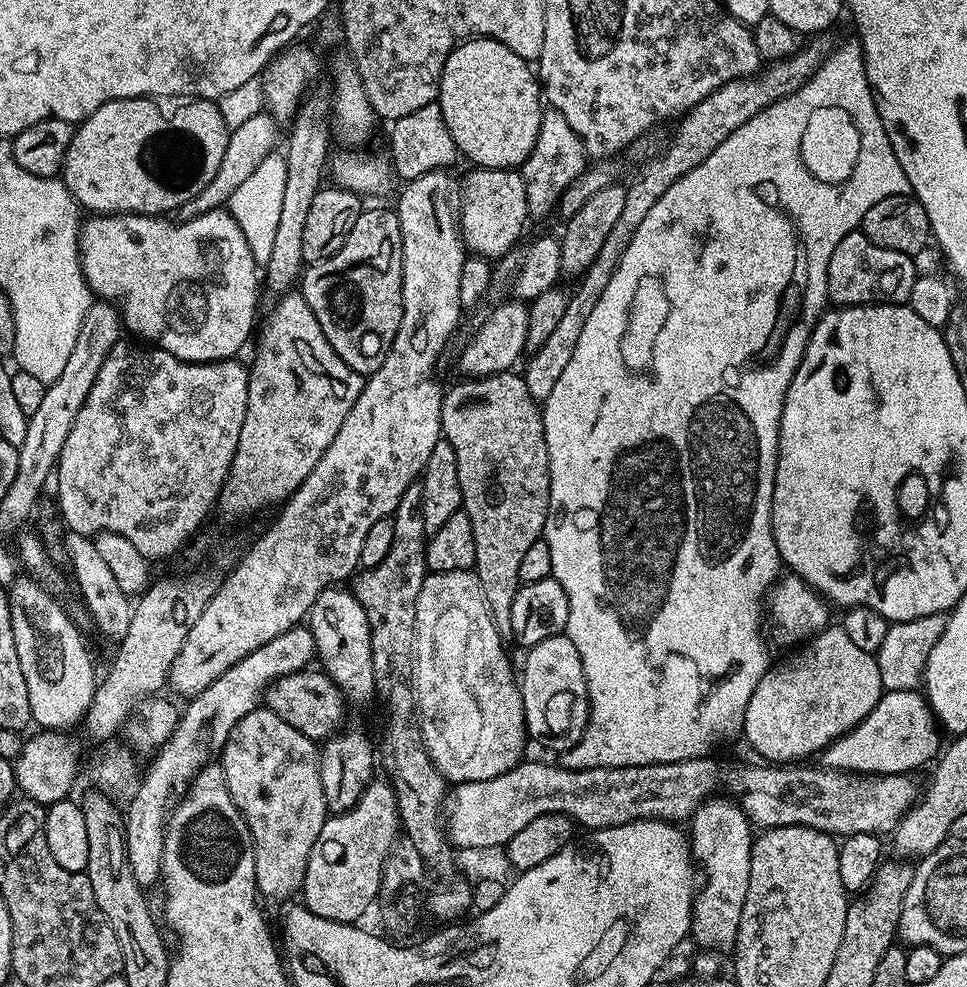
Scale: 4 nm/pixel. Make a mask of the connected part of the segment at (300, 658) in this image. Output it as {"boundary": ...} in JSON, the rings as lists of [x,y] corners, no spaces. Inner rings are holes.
{"boundary":[[[307,626],[291,628],[278,634],[278,638],[270,638],[266,646],[258,646],[258,650],[246,654],[246,658],[234,662],[226,674],[214,678],[206,690],[187,701],[188,706],[180,720],[175,721],[171,734],[155,751],[154,760],[149,764],[128,810],[124,812],[128,864],[141,887],[150,888],[161,877],[164,825],[167,823],[168,809],[176,795],[183,793],[192,783],[202,766],[213,759],[212,739],[217,736],[217,741],[227,740],[230,730],[234,730],[239,720],[261,707],[264,692],[275,680],[286,674],[305,671],[315,656],[316,643],[312,631]]]}

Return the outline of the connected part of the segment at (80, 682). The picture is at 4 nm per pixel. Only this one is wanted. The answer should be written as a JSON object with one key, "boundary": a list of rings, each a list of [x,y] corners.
{"boundary":[[[27,574],[17,575],[8,593],[14,650],[18,650],[22,678],[26,678],[33,721],[44,730],[69,730],[87,717],[98,675],[75,622],[52,596],[39,580]]]}

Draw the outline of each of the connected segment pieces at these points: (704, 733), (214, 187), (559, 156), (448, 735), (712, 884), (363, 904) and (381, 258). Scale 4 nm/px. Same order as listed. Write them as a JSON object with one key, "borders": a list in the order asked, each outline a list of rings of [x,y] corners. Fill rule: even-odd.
{"borders":[[[[851,39],[837,48],[835,45],[820,63],[819,70],[797,92],[766,106],[766,110],[754,114],[750,122],[742,122],[702,166],[694,166],[690,174],[678,178],[678,182],[654,202],[650,214],[642,218],[642,226],[633,234],[630,246],[626,246],[606,290],[602,290],[602,298],[598,298],[590,318],[586,318],[582,338],[578,338],[578,346],[574,346],[574,355],[566,362],[562,378],[558,378],[554,390],[550,390],[550,398],[543,401],[546,450],[550,458],[550,502],[542,539],[550,546],[551,579],[558,580],[568,595],[570,614],[564,632],[570,642],[574,642],[578,658],[582,658],[588,701],[592,704],[582,738],[570,751],[563,753],[565,768],[621,768],[707,757],[715,744],[743,733],[750,694],[754,694],[758,682],[762,682],[769,670],[762,609],[772,585],[782,575],[780,551],[772,533],[772,495],[778,421],[782,418],[784,395],[802,362],[812,328],[829,303],[830,254],[834,254],[838,242],[842,242],[846,234],[859,229],[870,206],[882,202],[882,198],[907,196],[912,190],[910,178],[906,178],[906,170],[902,170],[894,155],[890,138],[886,138],[876,95],[866,78],[859,39]],[[688,392],[692,392],[692,408],[700,408],[700,400],[728,400],[728,404],[716,404],[716,412],[704,412],[704,408],[700,408],[700,412],[696,412],[696,424],[688,424],[684,412],[660,410],[660,404],[680,404],[680,394],[684,394],[684,408],[688,408]],[[611,400],[612,408],[592,408],[592,404],[608,404]],[[732,400],[740,400],[740,404],[736,404],[740,412],[732,412]],[[664,416],[676,416],[676,420],[668,420],[666,424]]],[[[262,110],[254,114],[254,118],[249,118],[247,122],[242,122],[242,126],[231,129],[228,134],[228,145],[226,154],[222,156],[222,166],[218,166],[218,174],[210,178],[210,186],[202,190],[202,194],[197,194],[195,198],[190,198],[178,209],[180,220],[189,220],[198,218],[207,212],[215,212],[223,209],[227,205],[228,199],[238,190],[238,186],[254,173],[254,170],[261,165],[262,160],[274,152],[276,144],[277,121],[271,112]]],[[[548,108],[538,130],[538,142],[530,150],[530,158],[522,165],[522,175],[526,186],[526,206],[529,217],[548,216],[557,211],[560,195],[584,172],[586,157],[584,147],[570,128],[570,122],[562,118],[558,110]]],[[[475,571],[429,572],[424,577],[422,590],[418,590],[416,657],[412,660],[416,718],[434,766],[453,785],[501,776],[525,759],[524,740],[529,734],[524,726],[524,703],[503,643]]],[[[709,798],[701,804],[700,809],[690,818],[690,843],[692,859],[702,873],[702,883],[692,904],[691,939],[696,939],[697,949],[715,952],[717,954],[731,953],[738,938],[738,922],[742,922],[742,906],[746,906],[746,894],[750,890],[750,854],[754,839],[753,825],[749,824],[748,816],[741,810],[735,799]]],[[[373,779],[361,794],[360,800],[349,812],[337,812],[329,815],[328,819],[324,821],[322,834],[318,834],[318,842],[314,842],[306,862],[306,878],[302,889],[304,907],[310,909],[314,914],[318,914],[318,918],[330,918],[334,922],[343,924],[359,921],[359,916],[371,904],[373,907],[377,903],[380,895],[380,879],[388,851],[396,843],[401,832],[402,825],[396,805],[396,792],[387,779]]],[[[365,207],[360,213],[358,222],[354,222],[354,230],[346,234],[346,242],[342,242],[342,250],[325,260],[309,263],[303,269],[302,279],[298,284],[299,291],[304,293],[310,310],[314,310],[314,318],[318,318],[318,326],[322,326],[322,334],[334,346],[338,358],[346,362],[355,372],[371,374],[386,362],[386,354],[394,342],[394,334],[398,334],[398,326],[402,322],[402,230],[400,219],[395,211],[388,208]]]]}

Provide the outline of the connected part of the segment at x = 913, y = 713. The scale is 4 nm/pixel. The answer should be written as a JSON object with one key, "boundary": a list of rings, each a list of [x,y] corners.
{"boundary":[[[885,691],[881,693],[880,700],[874,709],[858,724],[858,726],[840,736],[830,747],[820,754],[823,767],[836,771],[849,771],[859,775],[907,775],[915,773],[914,770],[929,764],[939,755],[942,748],[940,744],[942,732],[939,721],[927,702],[927,697],[921,691]]]}

